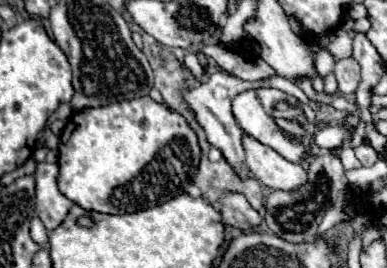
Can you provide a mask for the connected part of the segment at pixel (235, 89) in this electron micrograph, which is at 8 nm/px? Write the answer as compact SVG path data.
M214 72L214 76L210 76L206 82L194 86L194 88L188 88L186 94L184 94L184 102L188 104L188 108L194 112L194 118L196 122L202 126L204 134L206 134L206 140L216 146L224 160L232 166L232 170L240 176L240 178L252 178L250 174L250 168L246 164L246 154L244 154L244 144L242 144L242 130L238 128L238 124L234 124L234 116L230 112L230 106L232 106L232 100L234 96L238 96L240 92L244 90L250 90L250 88L260 88L260 86L274 86L274 88L280 88L292 96L296 96L300 102L308 104L308 96L300 90L300 88L294 88L294 84L290 84L288 80L282 80L280 76L272 76L270 80L258 80L258 82L246 82L238 76L232 76L228 72Z

